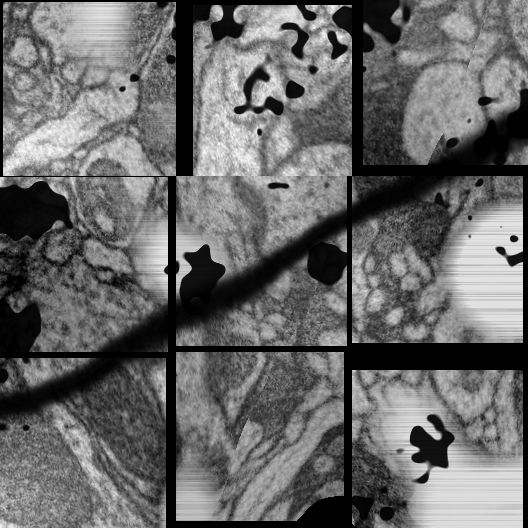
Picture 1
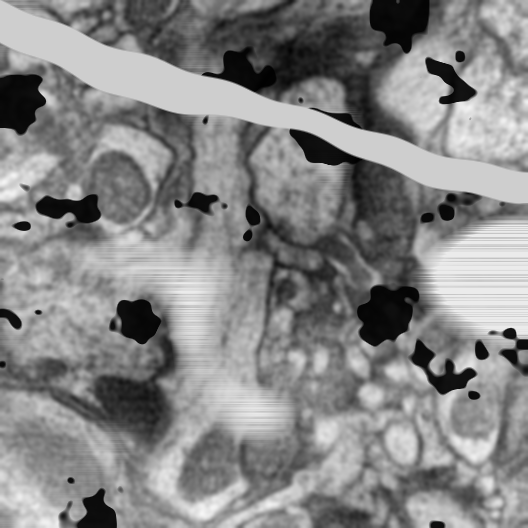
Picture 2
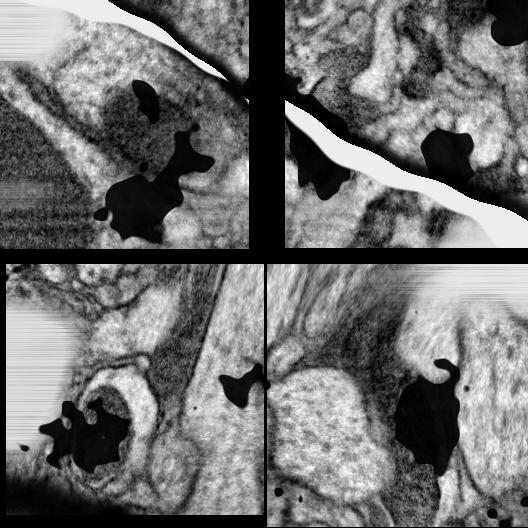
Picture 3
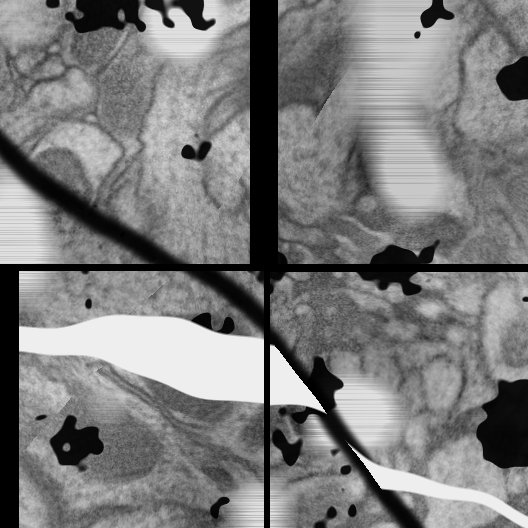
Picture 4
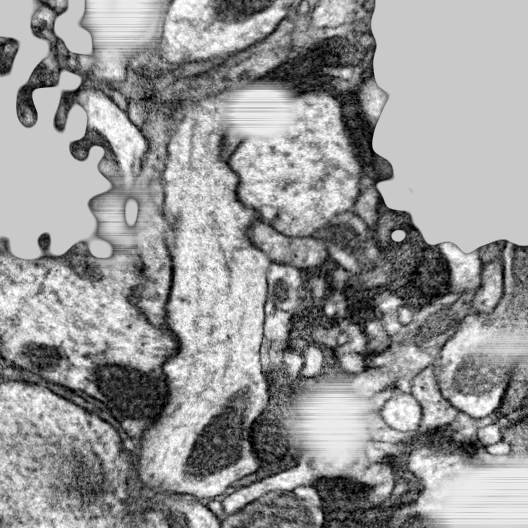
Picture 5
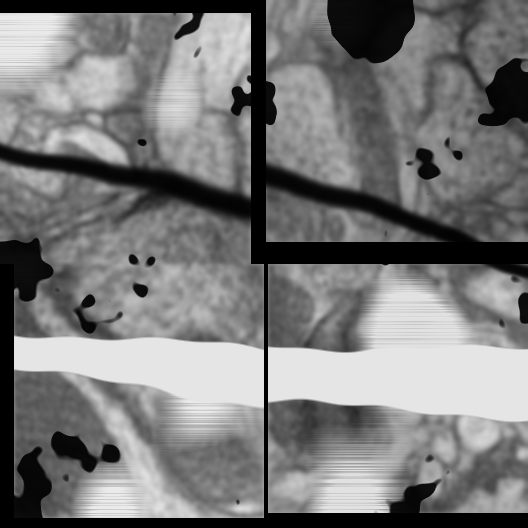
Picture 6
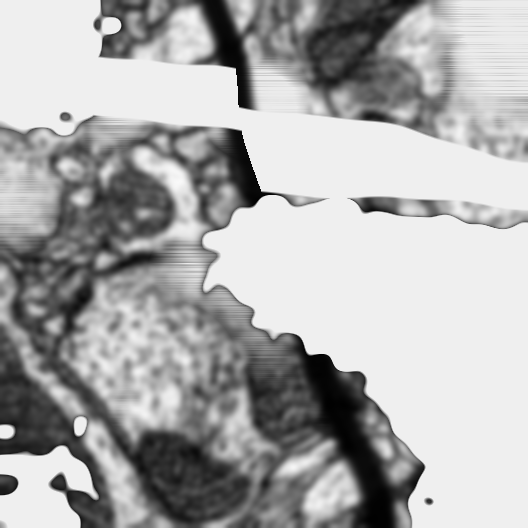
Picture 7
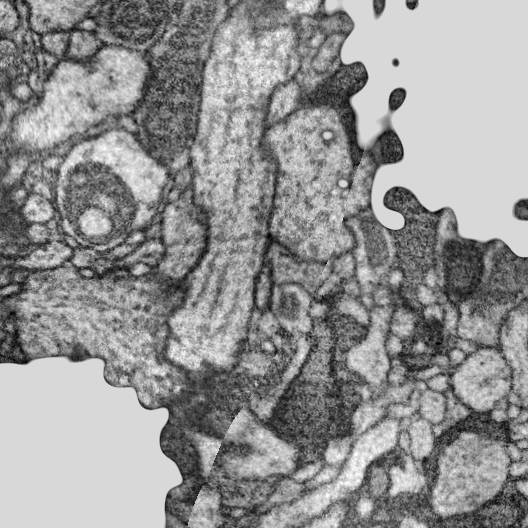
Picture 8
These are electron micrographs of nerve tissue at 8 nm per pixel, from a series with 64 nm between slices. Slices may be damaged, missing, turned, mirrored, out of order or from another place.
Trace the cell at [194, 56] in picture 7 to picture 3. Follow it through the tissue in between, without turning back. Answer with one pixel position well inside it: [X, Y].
[143, 328]

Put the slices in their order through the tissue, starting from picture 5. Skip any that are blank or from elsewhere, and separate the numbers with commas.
5, 2, 4, 1, 8, 3, 6, 7

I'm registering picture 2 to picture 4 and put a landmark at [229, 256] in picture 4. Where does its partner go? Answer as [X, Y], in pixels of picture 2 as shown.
[243, 291]

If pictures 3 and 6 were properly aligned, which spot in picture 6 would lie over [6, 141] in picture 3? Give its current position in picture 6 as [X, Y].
[56, 407]

